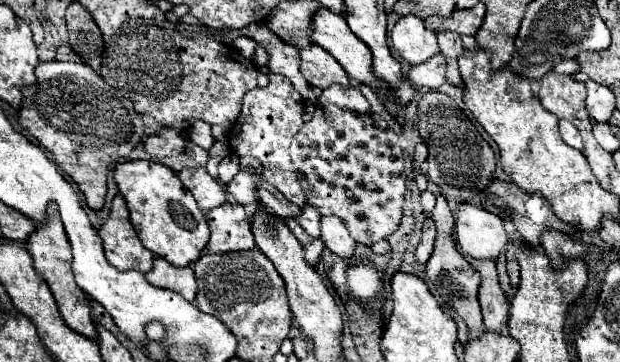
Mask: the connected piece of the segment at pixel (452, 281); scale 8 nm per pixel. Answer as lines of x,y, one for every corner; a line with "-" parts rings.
440,195
436,201
436,207
430,213
432,221
436,223
436,241
434,241
434,251
426,263
426,275
432,281
436,293
442,297
442,301
446,305
450,305
466,323
468,327
468,335
470,339
476,339
482,333
482,313
480,313
480,303
478,303
478,287
480,287
480,273
458,253
458,249
454,247
452,239
450,239
450,231
454,225
454,217
452,211
446,203
446,199

